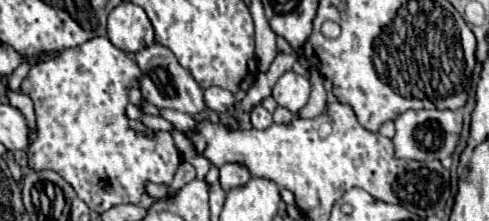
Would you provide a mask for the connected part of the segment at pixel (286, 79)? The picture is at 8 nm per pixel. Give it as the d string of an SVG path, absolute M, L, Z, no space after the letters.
M285 71L273 85L271 95L281 107L295 113L301 107L305 107L305 103L309 101L309 91L311 91L311 85L307 77L297 75L295 71Z

